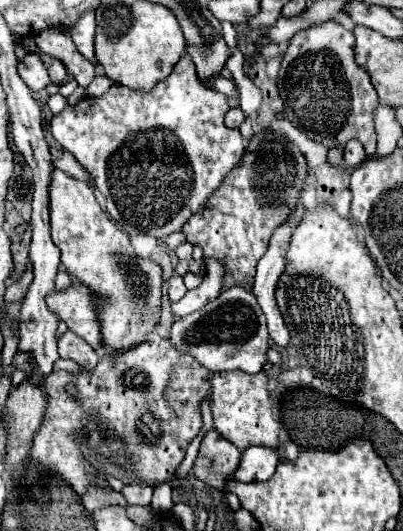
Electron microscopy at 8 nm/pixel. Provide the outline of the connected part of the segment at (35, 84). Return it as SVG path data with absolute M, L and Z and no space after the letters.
M25 54L25 58L19 60L19 76L33 92L39 92L51 84L47 66L37 54Z

